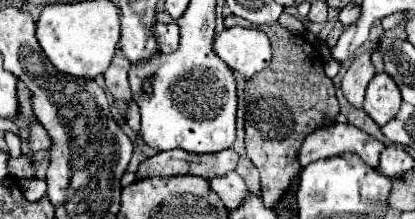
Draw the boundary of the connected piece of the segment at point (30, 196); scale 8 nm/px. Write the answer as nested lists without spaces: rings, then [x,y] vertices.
[[[21,180],[21,192],[27,202],[35,202],[45,196],[45,180]]]

